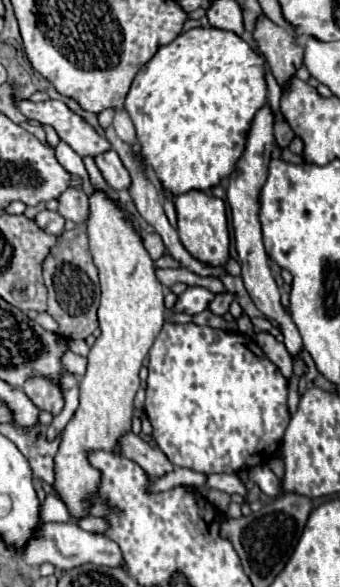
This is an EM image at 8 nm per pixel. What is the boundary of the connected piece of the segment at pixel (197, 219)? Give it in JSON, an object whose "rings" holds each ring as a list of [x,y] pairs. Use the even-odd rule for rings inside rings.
{"rings":[[[188,191],[174,197],[176,215],[178,215],[178,235],[182,245],[202,263],[208,265],[224,265],[228,261],[228,227],[226,227],[226,215],[224,215],[224,201],[218,197],[212,197],[206,191]]]}

